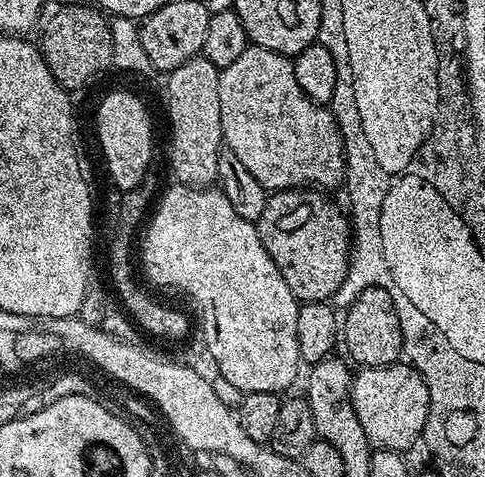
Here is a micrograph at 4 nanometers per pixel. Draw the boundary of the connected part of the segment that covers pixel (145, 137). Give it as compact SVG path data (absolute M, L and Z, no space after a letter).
M115 90L99 102L99 111L95 114L95 130L99 133L99 146L103 149L103 162L107 165L107 174L119 192L137 188L151 167L151 114L147 106L135 94L127 90Z

